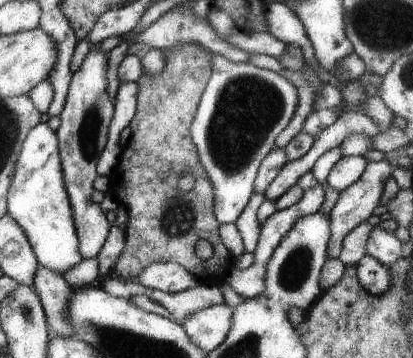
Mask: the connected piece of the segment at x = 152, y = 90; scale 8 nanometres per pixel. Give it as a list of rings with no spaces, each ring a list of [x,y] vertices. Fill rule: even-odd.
[[[177,43],[173,47],[163,48],[165,65],[159,71],[159,77],[151,77],[141,72],[137,81],[136,110],[128,125],[130,136],[127,145],[119,154],[113,176],[108,178],[108,190],[127,214],[127,225],[124,229],[125,247],[112,267],[115,277],[135,280],[143,267],[151,263],[173,261],[187,269],[199,284],[218,286],[225,281],[233,259],[218,234],[220,223],[213,213],[213,185],[203,165],[199,163],[197,149],[189,137],[189,125],[210,78],[209,53],[210,51],[197,43]],[[183,173],[189,173],[193,177],[193,187],[187,193],[177,189],[177,180]],[[199,240],[207,241],[212,247],[212,255],[206,260],[201,260],[195,254],[195,243]]]

